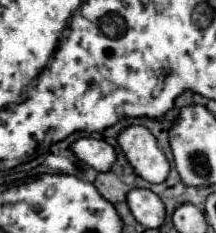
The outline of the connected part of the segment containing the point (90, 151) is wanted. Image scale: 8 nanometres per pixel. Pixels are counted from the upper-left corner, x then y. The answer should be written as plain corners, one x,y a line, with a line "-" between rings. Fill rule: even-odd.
82,137
72,145
74,155
84,161
86,165
94,167
96,171
110,171
114,161
116,161
116,151
110,143
102,141
102,139
94,139
94,137

